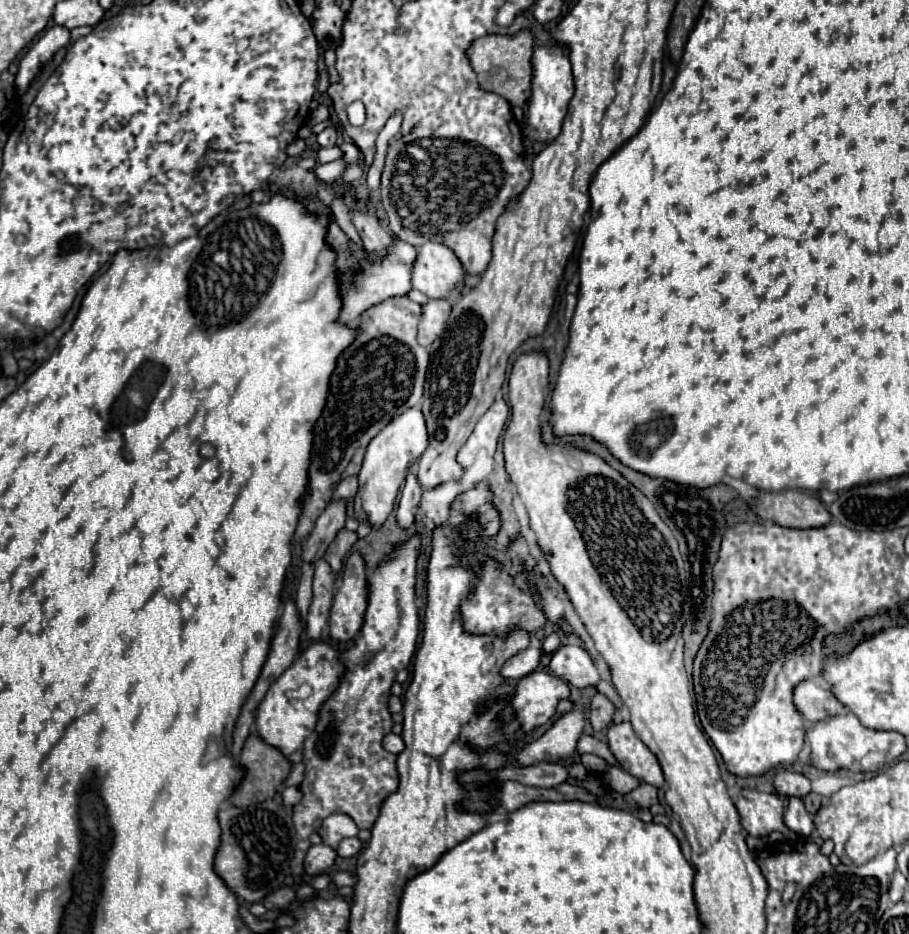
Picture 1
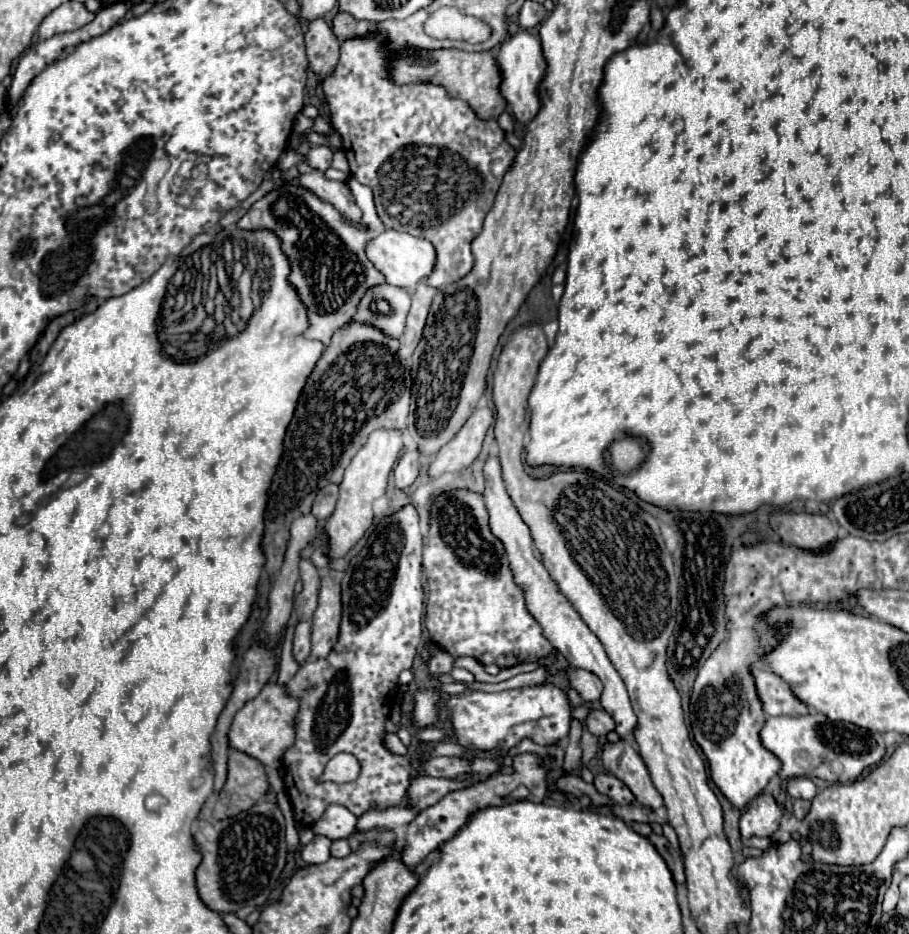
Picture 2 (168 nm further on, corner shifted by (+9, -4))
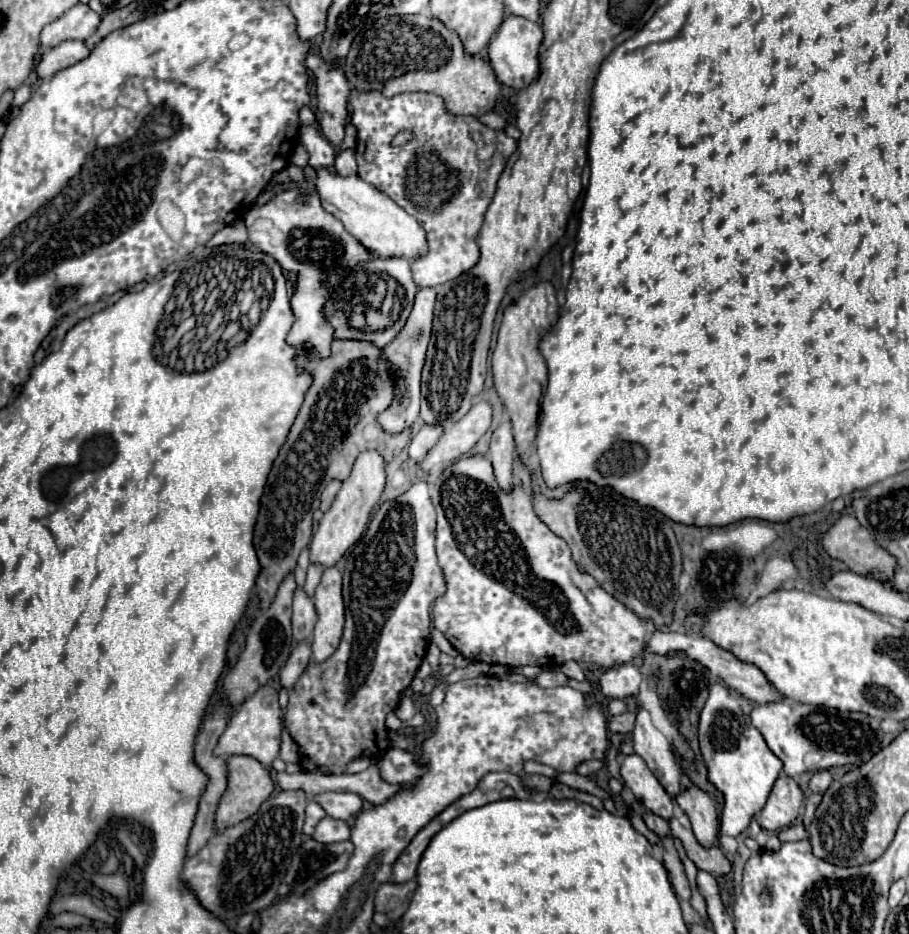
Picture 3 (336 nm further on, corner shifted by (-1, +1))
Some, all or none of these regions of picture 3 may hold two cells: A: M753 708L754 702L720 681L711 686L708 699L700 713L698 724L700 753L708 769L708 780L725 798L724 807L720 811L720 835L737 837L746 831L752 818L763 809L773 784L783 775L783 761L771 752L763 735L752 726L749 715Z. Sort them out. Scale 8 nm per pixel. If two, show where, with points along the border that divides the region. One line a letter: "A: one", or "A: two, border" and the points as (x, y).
A: one

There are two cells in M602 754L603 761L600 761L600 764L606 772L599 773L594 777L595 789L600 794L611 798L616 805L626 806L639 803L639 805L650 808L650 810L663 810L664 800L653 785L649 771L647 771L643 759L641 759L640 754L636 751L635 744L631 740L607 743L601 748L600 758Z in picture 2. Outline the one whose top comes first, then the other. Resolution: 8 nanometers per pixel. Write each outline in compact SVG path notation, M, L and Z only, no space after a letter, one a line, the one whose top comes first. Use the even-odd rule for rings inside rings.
M631 740L607 743L601 748L600 764L608 774L616 776L631 790L636 803L650 810L663 810L664 800L653 785L643 759Z
M599 773L594 777L595 789L600 794L611 798L616 805L626 806L628 804L636 803L636 799L633 797L633 793L619 778L613 776L613 774Z

